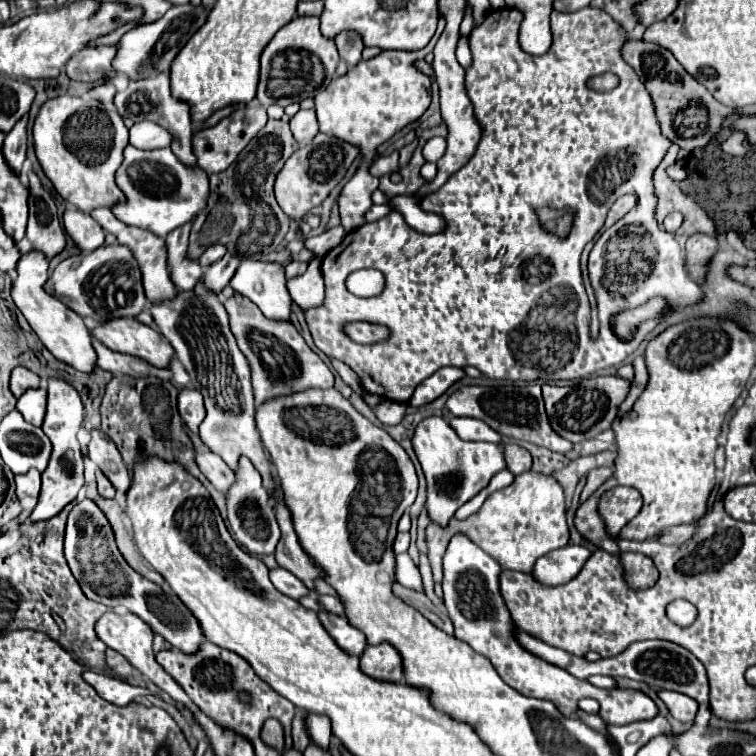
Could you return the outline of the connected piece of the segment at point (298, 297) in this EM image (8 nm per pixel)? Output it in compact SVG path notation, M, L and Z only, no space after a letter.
M312 259L308 265L308 271L304 275L288 279L286 287L288 287L290 297L302 309L318 307L318 303L322 303L322 295L324 295L324 279L322 279L322 271L320 271L320 259Z

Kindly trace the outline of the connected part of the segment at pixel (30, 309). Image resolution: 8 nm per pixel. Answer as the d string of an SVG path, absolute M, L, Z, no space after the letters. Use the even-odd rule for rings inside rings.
M30 251L30 253L22 255L22 259L18 261L18 267L16 267L12 299L14 299L16 307L22 311L22 315L28 319L34 333L40 337L40 341L46 345L46 349L58 361L64 361L82 373L92 373L96 369L96 351L92 347L92 335L86 329L80 315L76 315L72 309L68 309L56 297L44 293L42 285L46 283L46 279L48 279L48 259L38 251Z

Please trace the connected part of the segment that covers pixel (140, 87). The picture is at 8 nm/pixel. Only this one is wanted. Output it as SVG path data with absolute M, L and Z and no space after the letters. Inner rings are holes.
M164 71L160 75L156 75L154 79L140 79L140 81L130 81L128 89L118 93L114 97L114 105L118 107L118 113L122 117L132 119L134 123L138 121L154 121L158 125L162 125L164 129L168 129L168 133L172 135L172 145L170 149L174 151L174 155L178 155L178 159L186 165L196 165L194 163L194 155L190 151L190 137L192 137L192 127L190 127L190 113L188 113L188 105L182 99L172 97L170 93L170 73Z

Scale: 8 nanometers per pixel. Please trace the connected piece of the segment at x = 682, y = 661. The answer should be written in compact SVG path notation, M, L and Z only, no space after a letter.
M516 629L516 639L522 643L522 647L532 651L534 655L540 655L548 663L554 663L554 665L566 669L568 673L572 673L578 679L588 679L592 675L628 677L628 679L634 679L634 681L644 681L652 689L670 689L670 691L684 693L684 695L696 699L698 703L708 703L706 669L702 667L702 663L688 649L684 649L678 643L672 643L672 641L638 641L638 643L632 643L626 651L622 651L616 657L606 657L606 659L600 659L596 663L590 663L584 657L576 657L576 655L570 655L570 653L566 653L562 649L550 647L550 645L526 635L520 629Z

